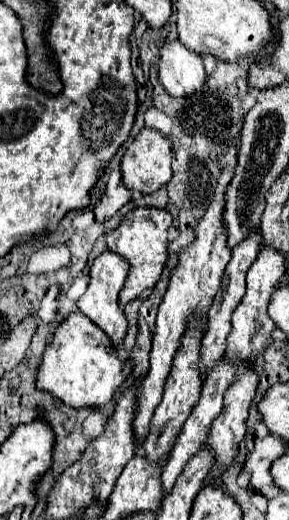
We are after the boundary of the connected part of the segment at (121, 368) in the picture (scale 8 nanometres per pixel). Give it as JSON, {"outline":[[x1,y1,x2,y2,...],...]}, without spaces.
{"outline":[[72,313,54,333,54,341,46,345,42,355,42,365,38,369,36,387,52,393,62,403,84,409,84,407,104,407,112,401,120,385,132,375,134,363,130,359,120,359,114,345,110,345,106,333,98,329,82,313]]}

